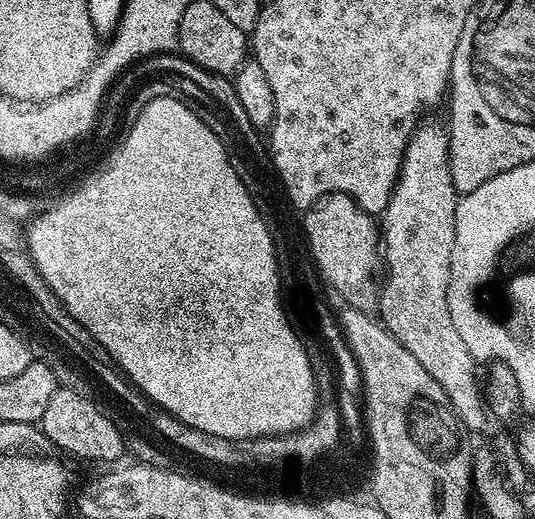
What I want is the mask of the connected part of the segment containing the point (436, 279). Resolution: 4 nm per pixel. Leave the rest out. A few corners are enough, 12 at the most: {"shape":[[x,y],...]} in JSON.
{"shape":[[421,122],[382,216],[378,313],[430,377],[478,364],[446,305],[458,192]]}

